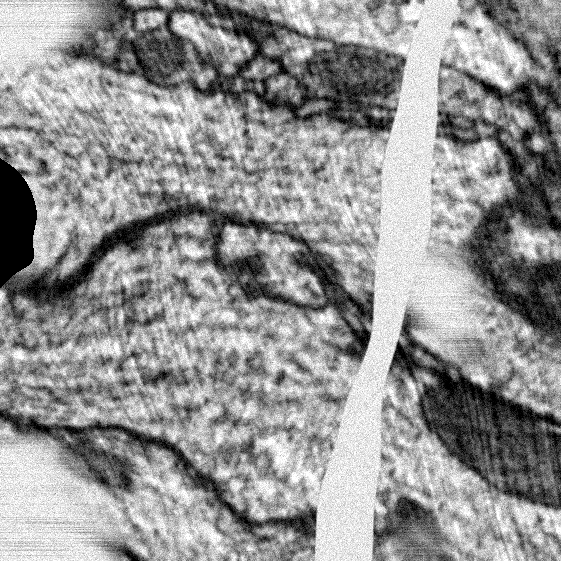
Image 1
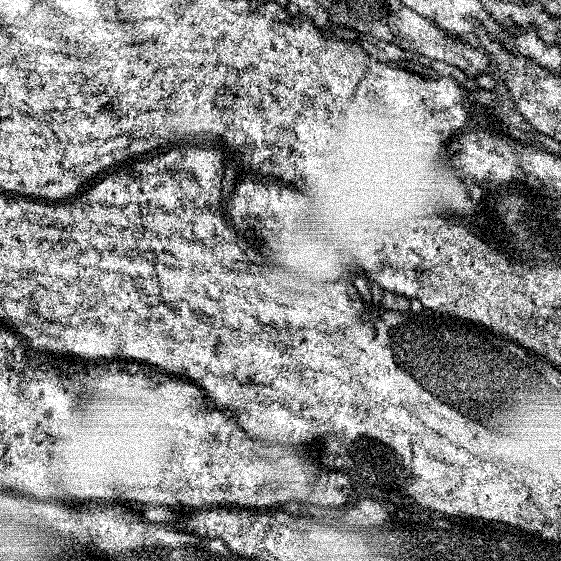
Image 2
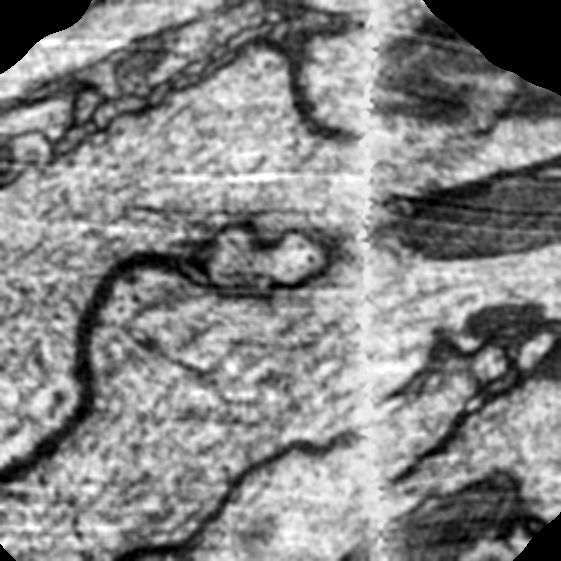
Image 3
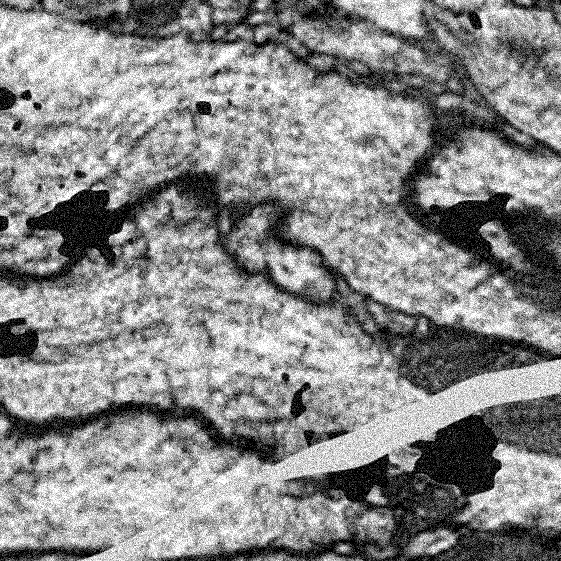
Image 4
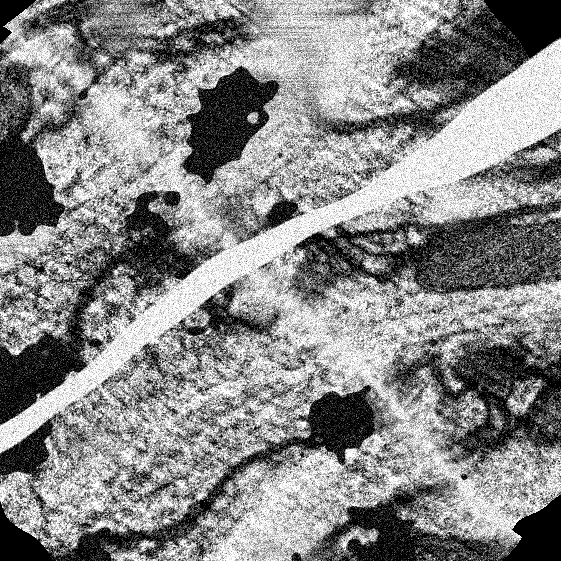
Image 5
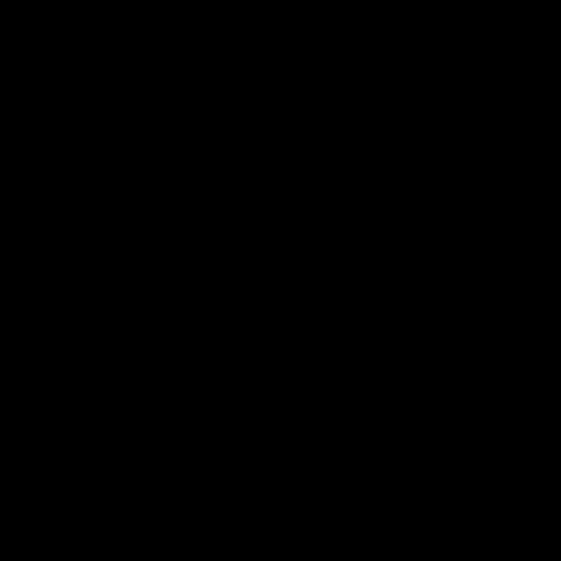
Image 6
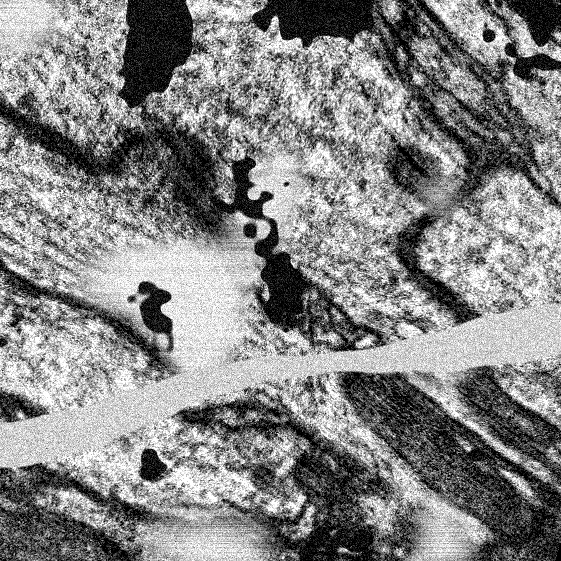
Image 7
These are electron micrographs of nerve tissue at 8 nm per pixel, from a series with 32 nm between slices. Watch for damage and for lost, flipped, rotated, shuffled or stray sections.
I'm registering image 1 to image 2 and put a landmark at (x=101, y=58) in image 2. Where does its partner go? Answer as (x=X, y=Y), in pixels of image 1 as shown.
(x=97, y=127)

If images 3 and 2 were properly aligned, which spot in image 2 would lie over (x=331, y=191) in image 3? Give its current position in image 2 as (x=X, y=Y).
(x=388, y=243)

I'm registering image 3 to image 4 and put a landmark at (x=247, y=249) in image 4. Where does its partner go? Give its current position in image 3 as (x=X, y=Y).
(x=247, y=284)

